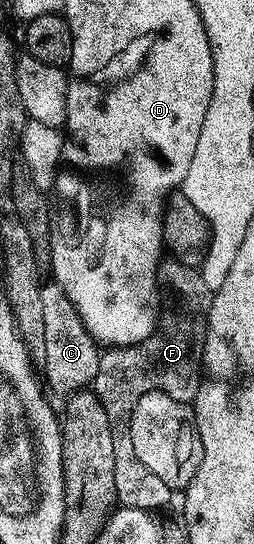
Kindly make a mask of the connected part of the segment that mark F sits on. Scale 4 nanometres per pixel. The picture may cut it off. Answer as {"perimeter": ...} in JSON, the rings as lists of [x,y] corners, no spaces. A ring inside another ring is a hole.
{"perimeter":[[[171,258],[161,259],[158,267],[156,267],[156,282],[158,285],[158,319],[156,329],[150,334],[150,338],[146,338],[137,344],[129,344],[127,346],[112,346],[107,350],[101,351],[100,361],[98,362],[98,374],[94,381],[94,391],[96,397],[102,402],[102,406],[106,410],[106,418],[110,418],[110,426],[112,427],[112,437],[114,438],[114,490],[116,491],[116,504],[122,508],[137,508],[138,510],[146,510],[155,513],[156,508],[164,508],[171,502],[174,496],[174,490],[170,486],[166,486],[166,482],[162,482],[162,478],[157,478],[151,470],[146,470],[146,466],[142,466],[142,462],[138,462],[138,454],[134,454],[134,442],[130,442],[130,418],[134,406],[138,406],[138,398],[142,398],[142,394],[147,392],[155,392],[161,386],[170,386],[166,384],[192,384],[199,385],[202,379],[202,365],[204,363],[204,343],[206,342],[206,334],[208,333],[208,315],[210,314],[210,306],[212,305],[213,289],[206,286],[206,282],[202,282],[199,271],[196,268],[186,266],[182,262]]]}

